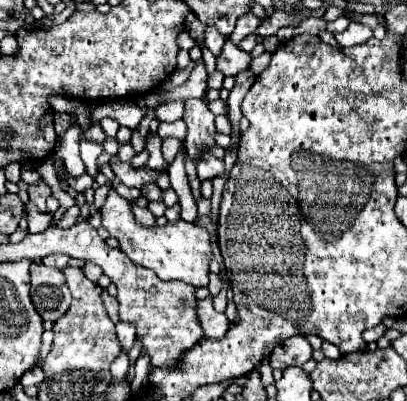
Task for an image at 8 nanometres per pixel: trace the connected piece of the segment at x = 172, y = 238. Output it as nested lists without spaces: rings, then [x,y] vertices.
[[[110,189],[100,213],[102,213],[102,227],[106,227],[108,233],[120,241],[120,249],[136,265],[152,269],[164,281],[178,279],[184,283],[192,283],[194,287],[208,285],[210,275],[208,263],[212,259],[212,241],[208,229],[200,227],[198,223],[188,223],[182,219],[176,223],[166,223],[162,227],[158,225],[142,227],[136,223],[132,204],[116,195],[114,189]]]

